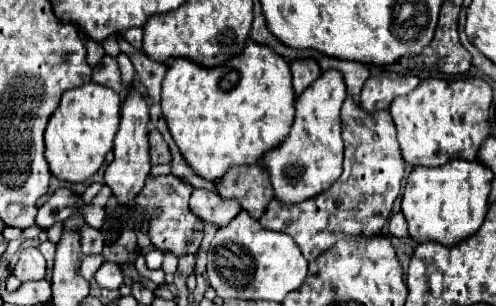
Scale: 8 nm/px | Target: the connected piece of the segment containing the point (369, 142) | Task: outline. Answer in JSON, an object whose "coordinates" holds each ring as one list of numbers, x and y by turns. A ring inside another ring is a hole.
{"coordinates":[[348,97,342,105,340,119,344,137,344,171,338,181,328,191,300,205,284,207,276,205,276,199,272,199,268,211,260,217,264,229,288,233,308,261,314,261,344,237,378,235,388,223,404,179,404,159,400,157,396,127,392,125,388,111,364,113,364,109,354,105]]}

